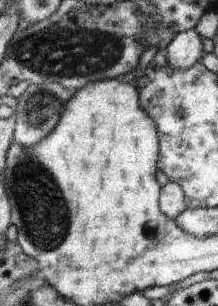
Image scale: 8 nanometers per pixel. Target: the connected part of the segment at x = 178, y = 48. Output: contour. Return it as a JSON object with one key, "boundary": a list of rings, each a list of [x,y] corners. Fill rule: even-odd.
{"boundary":[[[196,30],[178,32],[166,48],[167,63],[176,69],[192,67],[201,61],[202,36]]]}

